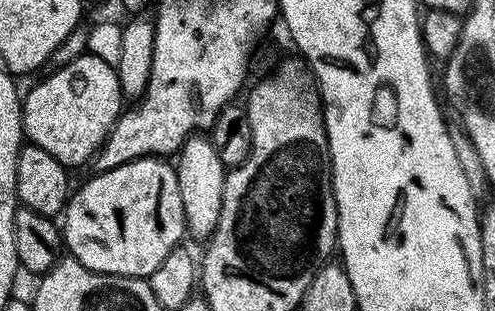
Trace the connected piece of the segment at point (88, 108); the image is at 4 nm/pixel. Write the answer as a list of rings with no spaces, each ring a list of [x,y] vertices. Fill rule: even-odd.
[[[84,54],[44,78],[46,80],[39,81],[23,96],[21,127],[24,139],[47,150],[47,154],[60,164],[74,166],[88,160],[90,163],[123,111],[116,67],[101,56]]]

